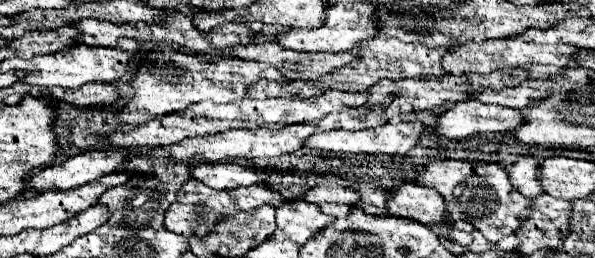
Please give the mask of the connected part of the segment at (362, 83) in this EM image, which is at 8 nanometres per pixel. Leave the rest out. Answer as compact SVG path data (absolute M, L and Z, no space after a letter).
M374 38L366 46L360 48L362 60L354 60L354 66L348 64L340 68L334 74L322 76L320 80L294 80L290 84L274 84L268 80L260 80L250 88L248 98L284 98L284 96L302 96L302 98L312 98L320 96L328 90L340 90L340 92L360 92L366 90L374 84L378 84L382 78L388 80L404 80L404 78L430 78L430 76L444 76L446 70L442 68L442 58L454 48L456 44L450 46L440 46L440 48L426 48L422 44L406 44L400 42L398 38Z

